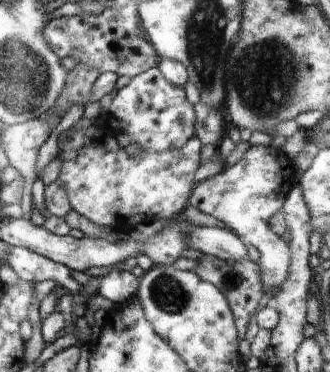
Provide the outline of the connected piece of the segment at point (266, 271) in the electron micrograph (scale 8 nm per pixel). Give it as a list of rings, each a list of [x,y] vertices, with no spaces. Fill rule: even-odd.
[[[250,146],[244,153],[242,159],[232,167],[226,169],[222,174],[214,174],[208,179],[199,182],[194,187],[190,196],[190,205],[205,214],[211,215],[216,219],[226,223],[246,245],[254,245],[260,252],[259,265],[260,277],[263,287],[264,298],[268,296],[268,302],[271,302],[286,280],[289,280],[290,266],[292,265],[291,249],[289,242],[273,232],[270,227],[272,217],[280,212],[280,207],[285,205],[284,199],[287,199],[288,191],[296,185],[296,169],[288,155],[280,148],[273,146]]]

